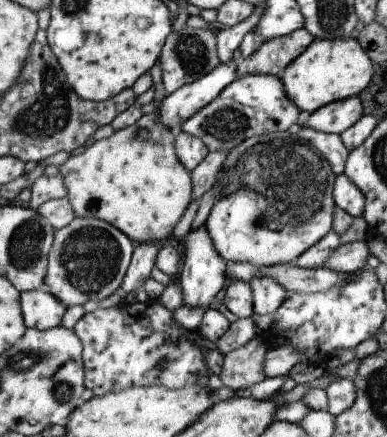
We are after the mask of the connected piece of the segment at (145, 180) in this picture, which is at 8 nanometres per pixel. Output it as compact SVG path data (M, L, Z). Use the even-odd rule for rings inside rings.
M155 110L142 115L134 124L114 131L109 137L88 143L82 153L69 158L58 167L66 198L77 217L97 218L121 230L135 243L172 241L173 227L192 201L189 171L181 165L174 150L175 133L155 119Z

